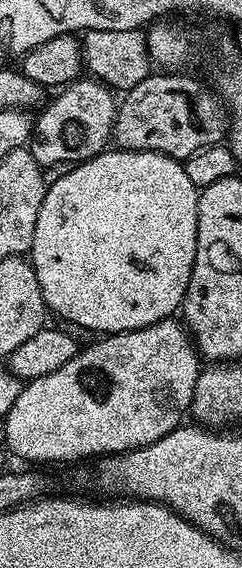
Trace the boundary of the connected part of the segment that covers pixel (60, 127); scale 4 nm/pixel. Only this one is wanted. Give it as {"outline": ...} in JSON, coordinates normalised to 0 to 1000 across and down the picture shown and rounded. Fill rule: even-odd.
{"outline":[[[326,137],[302,148],[269,150],[227,169],[240,171],[207,185],[194,181],[153,199],[157,211],[149,204],[136,213],[116,259],[149,285],[178,292],[302,292],[442,266],[471,236],[471,210],[488,206],[475,164],[405,139]]]}

